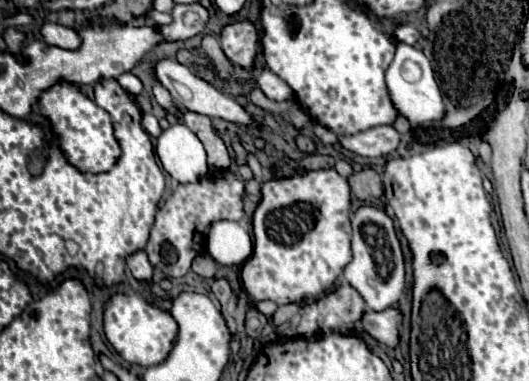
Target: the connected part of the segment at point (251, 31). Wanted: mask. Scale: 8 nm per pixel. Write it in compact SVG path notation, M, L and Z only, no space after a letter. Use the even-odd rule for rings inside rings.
M241 21L241 23L223 27L219 43L221 43L225 55L233 63L237 63L245 69L253 67L253 59L255 59L257 47L259 47L259 35L257 35L257 29L253 23Z

